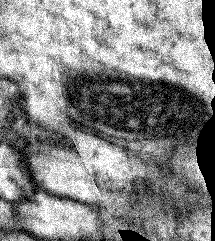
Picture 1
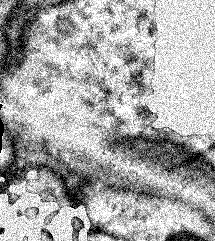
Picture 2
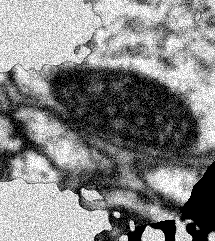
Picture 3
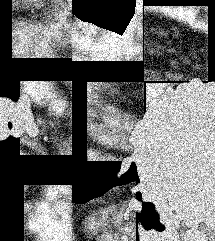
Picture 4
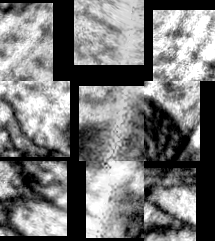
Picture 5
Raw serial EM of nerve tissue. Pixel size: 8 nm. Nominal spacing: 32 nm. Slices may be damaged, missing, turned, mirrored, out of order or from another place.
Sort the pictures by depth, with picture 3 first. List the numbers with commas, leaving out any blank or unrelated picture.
3, 5, 4, 1, 2

